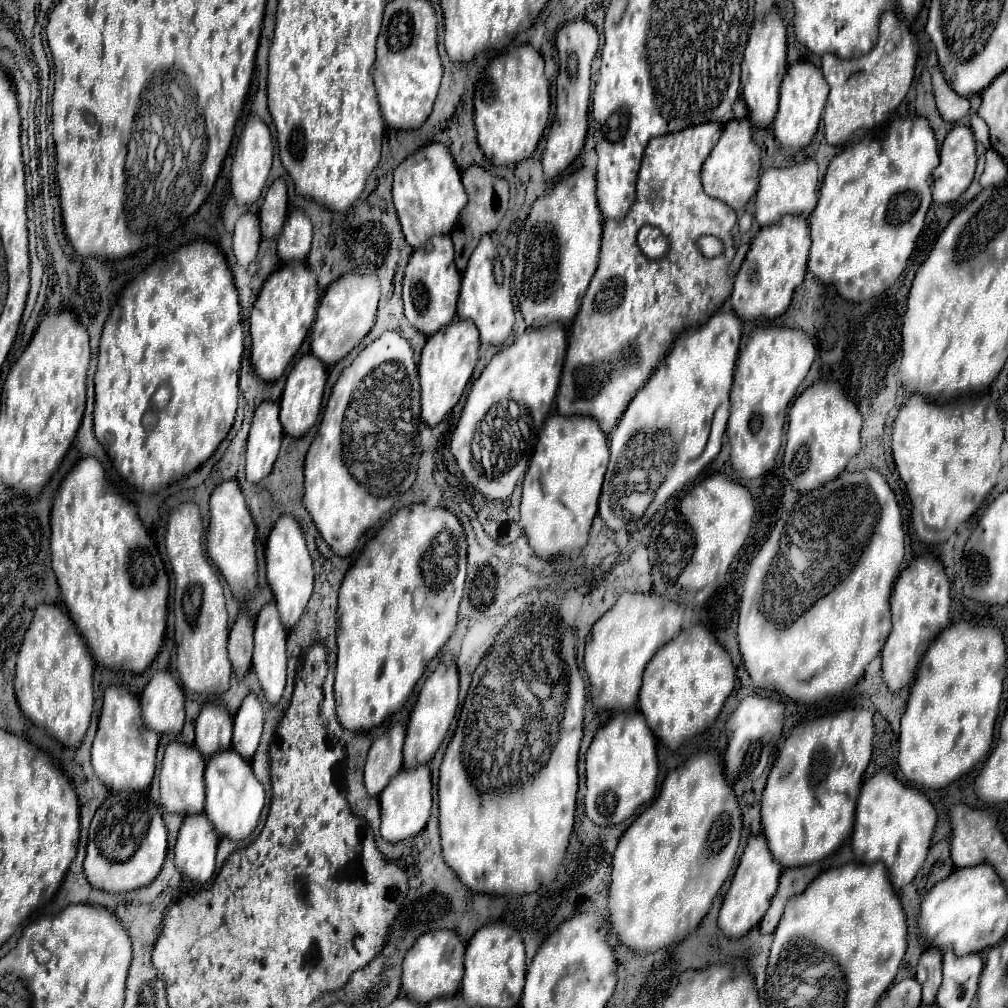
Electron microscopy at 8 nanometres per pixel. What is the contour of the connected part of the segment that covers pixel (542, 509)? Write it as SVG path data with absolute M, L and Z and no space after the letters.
M549 416L545 420L545 428L539 434L539 442L535 446L535 454L529 462L525 480L523 480L523 500L521 500L521 516L519 524L529 540L529 546L539 558L577 558L581 556L583 546L589 540L589 528L593 518L597 516L601 484L607 472L609 462L609 444L607 434L601 432L597 420L587 416Z

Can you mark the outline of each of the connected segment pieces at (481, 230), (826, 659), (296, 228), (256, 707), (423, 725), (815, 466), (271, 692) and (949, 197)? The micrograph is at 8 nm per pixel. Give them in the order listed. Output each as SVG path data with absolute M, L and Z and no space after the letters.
M481 166L467 168L461 178L463 178L465 192L469 194L469 202L459 216L459 222L457 222L455 230L451 232L451 238L453 238L453 244L455 244L455 264L457 264L459 272L465 270L465 266L469 262L469 256L477 248L481 236L495 232L495 228L499 226L499 222L505 216L507 206L509 206L509 184L507 184L507 180L503 180L499 176L493 176L491 172L487 172Z
M887 482L877 484L877 500L881 500L881 520L877 520L877 528L873 528L873 540L869 540L869 544L865 544L865 552L861 552L861 560L857 560L857 568L853 568L853 572L849 572L849 576L845 576L845 580L841 580L841 584L837 584L837 588L833 588L833 592L829 592L829 596L821 596L821 600L817 600L817 604L813 604L813 608L809 608L809 612L805 612L805 616L801 616L801 620L797 620L797 624L785 628L785 624L789 624L789 616L787 612L779 612L779 610L769 610L769 614L777 616L777 628L773 628L773 624L769 624L769 620L765 620L765 616L761 616L761 612L757 612L757 592L761 592L761 580L765 580L765 576L769 576L769 568L759 568L759 570L767 570L765 574L757 574L757 572L747 572L745 576L745 590L741 596L741 620L739 620L739 628L737 628L737 642L739 642L739 650L743 656L743 664L753 680L753 684L757 688L767 688L767 690L775 690L775 692L783 692L785 696L789 696L795 702L813 702L813 696L835 696L841 694L849 688L853 688L859 678L865 674L867 664L881 652L889 632L891 632L891 612L889 612L889 596L895 584L895 578L899 576L899 566L903 562L903 554L905 554L905 532L901 528L901 510L899 504L895 500L893 490L889 488Z
M289 210L289 216L283 224L283 232L279 236L277 254L279 258L289 264L291 260L303 262L311 250L313 240L313 226L311 220L301 210Z
M249 694L243 700L233 722L233 750L237 750L245 760L251 760L263 730L263 708L255 694Z
M445 656L437 670L425 680L417 704L411 712L409 726L407 726L407 736L405 736L405 748L403 748L403 768L417 768L421 764L427 764L435 752L439 750L443 738L447 736L447 730L455 718L459 704L459 676L457 676L457 666L453 664L451 656Z
M819 380L811 384L789 408L787 446L783 456L783 472L799 492L815 490L835 480L861 446L861 414L857 406L831 382Z
M275 602L263 606L255 622L255 652L253 670L265 692L269 704L277 704L285 690L287 654L285 654L287 630L279 620Z
M963 124L953 126L941 146L939 164L933 170L933 200L937 204L955 202L969 188L975 176L975 164L973 130Z

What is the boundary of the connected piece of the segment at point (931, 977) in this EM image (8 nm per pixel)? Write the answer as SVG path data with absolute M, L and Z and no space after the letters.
M929 948L923 952L919 964L917 964L917 980L923 986L923 1004L933 1004L937 990L941 986L941 962L943 954L935 948Z

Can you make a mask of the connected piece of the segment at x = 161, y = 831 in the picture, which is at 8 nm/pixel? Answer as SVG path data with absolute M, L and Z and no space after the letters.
M111 792L91 820L89 844L87 844L87 856L85 856L85 876L93 888L99 888L105 892L115 892L115 894L133 892L155 880L155 876L159 874L159 870L163 866L165 854L167 854L167 828L163 824L163 818L161 818L161 812L157 810L157 806L145 794Z

